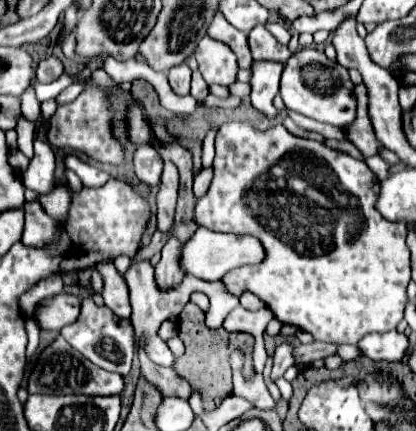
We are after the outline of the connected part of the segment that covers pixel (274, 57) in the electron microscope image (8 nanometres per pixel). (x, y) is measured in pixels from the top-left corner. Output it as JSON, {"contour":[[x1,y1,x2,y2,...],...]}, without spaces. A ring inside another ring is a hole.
{"contour":[[256,25,250,35,248,35,248,45,252,51,252,57,256,61,268,59,268,61,280,61,284,63,292,51,288,49,288,45,282,45,274,35,270,35,264,25]]}

